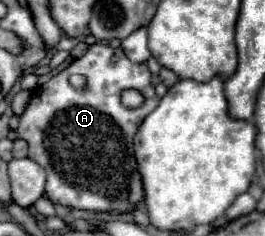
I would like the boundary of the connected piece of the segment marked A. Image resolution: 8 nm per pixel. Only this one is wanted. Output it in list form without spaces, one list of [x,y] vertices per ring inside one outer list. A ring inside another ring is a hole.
[[[94,43],[82,57],[70,61],[48,83],[32,91],[32,99],[20,117],[16,133],[30,147],[28,157],[48,173],[46,197],[52,203],[122,215],[134,211],[134,207],[144,201],[132,139],[144,117],[158,105],[150,79],[152,73],[146,63],[132,63],[122,49]],[[74,73],[86,77],[82,91],[68,83],[68,75]],[[126,89],[140,91],[144,103],[136,109],[124,107],[122,91]]]

